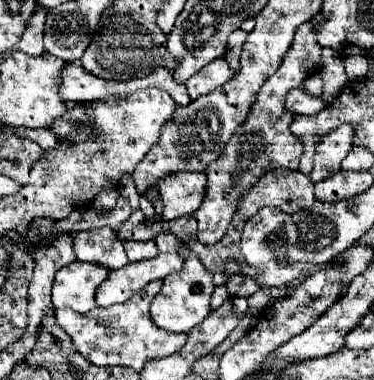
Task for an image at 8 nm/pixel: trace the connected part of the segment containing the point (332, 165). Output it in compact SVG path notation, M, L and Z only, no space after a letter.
M343 124L341 128L337 128L337 132L331 132L329 136L325 136L325 140L321 140L321 144L317 144L313 172L309 174L311 182L317 184L341 170L341 162L353 146L351 136L351 128Z

